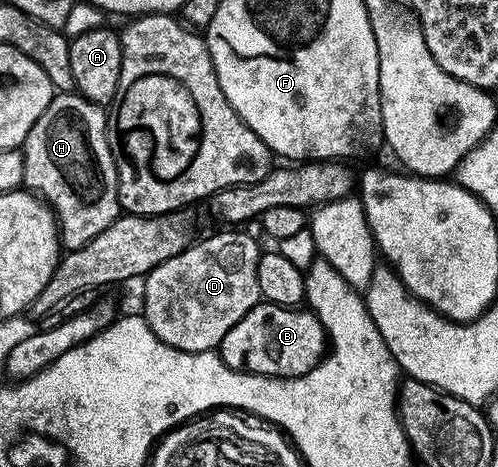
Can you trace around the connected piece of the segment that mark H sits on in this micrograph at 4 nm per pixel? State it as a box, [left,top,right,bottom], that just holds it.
[20,92,123,250]

